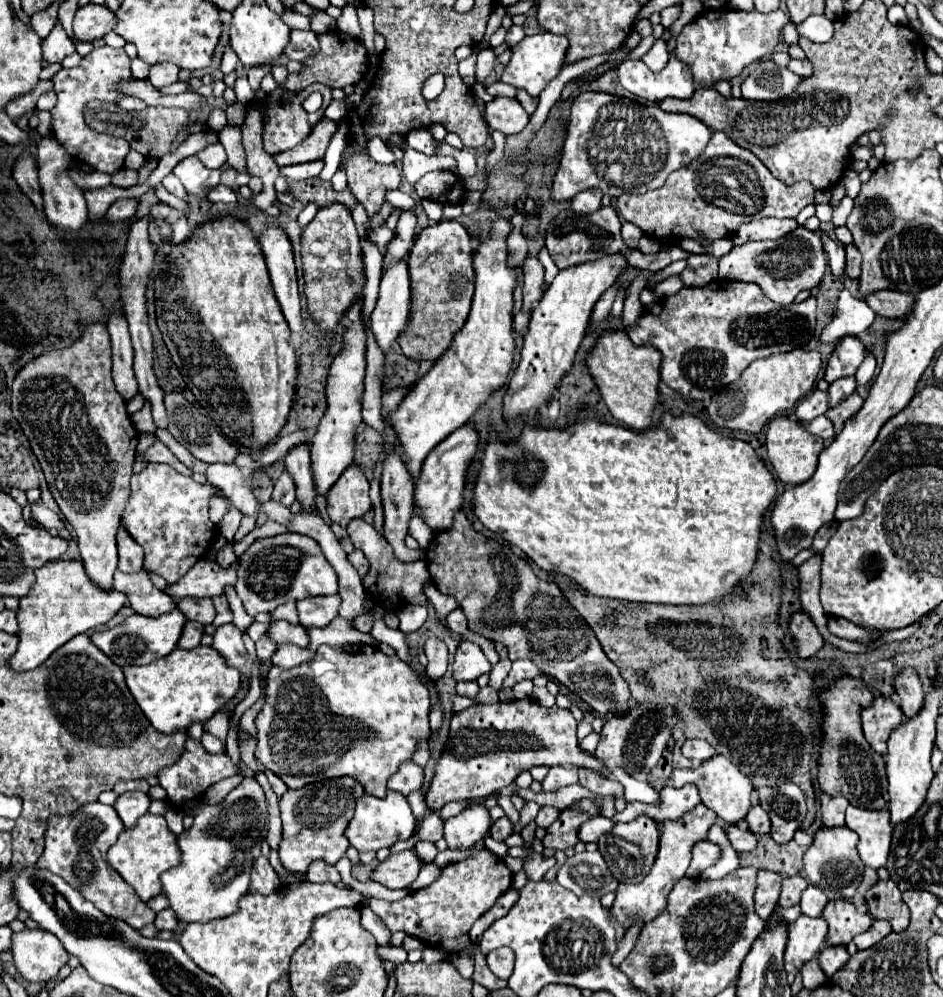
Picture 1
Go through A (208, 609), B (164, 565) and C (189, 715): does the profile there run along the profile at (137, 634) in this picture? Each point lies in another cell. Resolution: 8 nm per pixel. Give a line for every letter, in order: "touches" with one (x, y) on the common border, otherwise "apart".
A: touches (182, 612)
B: apart
C: touches (151, 661)

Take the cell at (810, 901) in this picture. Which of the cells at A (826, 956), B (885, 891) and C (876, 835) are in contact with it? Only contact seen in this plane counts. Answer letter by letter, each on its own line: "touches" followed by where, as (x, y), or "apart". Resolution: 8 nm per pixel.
A: apart
B: apart
C: apart

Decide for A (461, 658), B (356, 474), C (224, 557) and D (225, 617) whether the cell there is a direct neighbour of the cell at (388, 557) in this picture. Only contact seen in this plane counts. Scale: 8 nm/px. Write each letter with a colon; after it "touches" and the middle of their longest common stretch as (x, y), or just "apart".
A: apart
B: touches (352, 520)
C: apart
D: apart

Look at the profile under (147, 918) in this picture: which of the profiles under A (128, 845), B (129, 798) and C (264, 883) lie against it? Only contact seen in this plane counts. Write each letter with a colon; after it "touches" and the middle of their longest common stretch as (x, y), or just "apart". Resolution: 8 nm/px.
A: touches (119, 873)
B: touches (118, 816)
C: apart

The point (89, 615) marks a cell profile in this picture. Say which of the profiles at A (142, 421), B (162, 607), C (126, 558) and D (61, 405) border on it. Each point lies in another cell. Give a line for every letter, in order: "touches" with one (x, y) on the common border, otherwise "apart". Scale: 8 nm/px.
A: apart
B: touches (122, 593)
C: apart
D: touches (91, 580)

